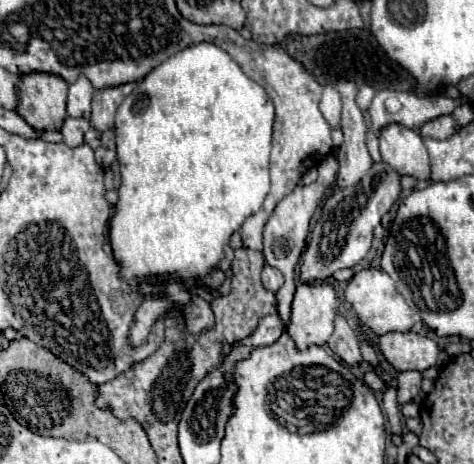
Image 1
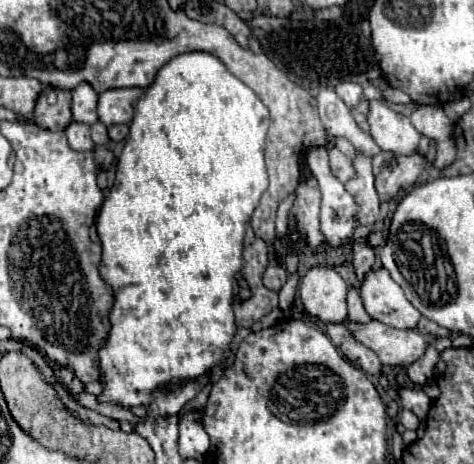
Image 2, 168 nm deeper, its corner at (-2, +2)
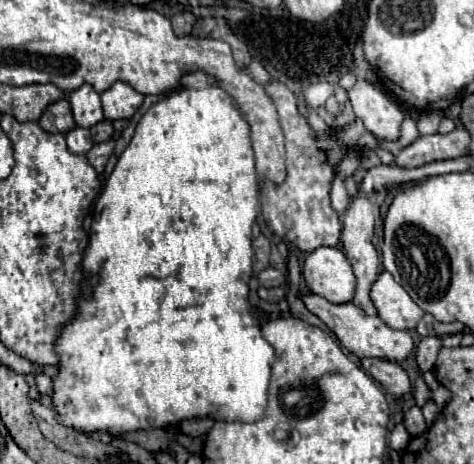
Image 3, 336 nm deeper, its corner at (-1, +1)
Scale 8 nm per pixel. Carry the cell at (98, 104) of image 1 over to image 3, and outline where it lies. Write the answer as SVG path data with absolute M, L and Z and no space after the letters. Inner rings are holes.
M115 82L109 90L101 94L101 104L107 120L123 120L131 118L139 110L139 106L143 104L143 96L135 92L129 84Z

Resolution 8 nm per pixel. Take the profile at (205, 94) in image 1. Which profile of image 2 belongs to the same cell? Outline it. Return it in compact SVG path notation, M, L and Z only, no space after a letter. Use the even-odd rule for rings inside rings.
M204 51L194 53L182 53L168 61L156 75L154 83L146 89L144 97L134 103L134 119L130 123L130 137L122 149L122 155L118 159L118 171L116 181L108 197L104 199L98 217L96 217L96 229L102 243L102 261L100 261L100 277L106 285L110 285L114 293L114 303L108 313L110 319L110 331L98 351L98 369L100 369L100 381L104 383L104 391L98 395L100 403L114 403L124 409L130 407L148 407L152 403L152 393L166 385L166 381L174 387L186 385L190 381L196 381L204 377L214 367L224 365L226 357L230 355L230 345L236 333L236 321L232 311L232 281L234 275L244 267L244 235L246 225L262 197L268 185L268 173L264 167L264 141L268 131L268 109L258 101L258 95L248 89L238 77L234 77L222 61L218 61L214 55Z

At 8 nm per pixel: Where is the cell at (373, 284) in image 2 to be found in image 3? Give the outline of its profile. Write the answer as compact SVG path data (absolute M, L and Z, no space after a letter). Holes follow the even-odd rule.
M383 270L371 286L371 300L377 308L379 318L397 330L411 330L423 316L423 310L411 300L403 286L399 286L393 276Z

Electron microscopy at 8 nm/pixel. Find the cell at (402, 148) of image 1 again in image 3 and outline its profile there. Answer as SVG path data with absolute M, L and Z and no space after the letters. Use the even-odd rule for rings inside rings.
M359 80L349 90L349 100L357 118L375 138L395 142L401 136L405 112L389 94L373 88L365 80Z

